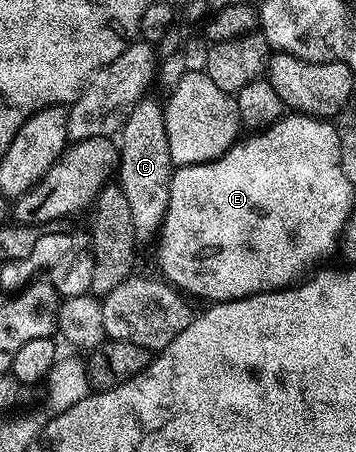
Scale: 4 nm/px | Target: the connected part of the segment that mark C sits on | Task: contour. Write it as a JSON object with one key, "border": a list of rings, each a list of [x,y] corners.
{"border":[[[150,97],[135,103],[125,116],[120,138],[122,143],[120,142],[118,152],[116,179],[124,197],[128,197],[128,209],[132,213],[132,231],[139,240],[153,240],[161,232],[162,223],[166,220],[172,174],[163,104],[153,103]]]}

